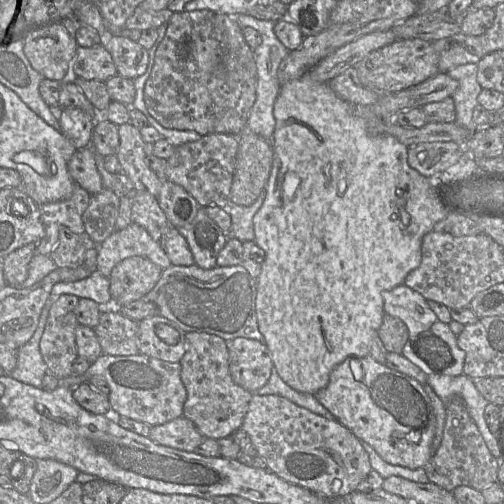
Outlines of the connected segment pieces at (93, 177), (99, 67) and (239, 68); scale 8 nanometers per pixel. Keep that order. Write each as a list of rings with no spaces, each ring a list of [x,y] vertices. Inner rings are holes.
[[[91,144],[77,149],[68,162],[68,170],[76,185],[91,195],[104,189],[102,177],[96,166],[95,151]]]
[[[102,44],[92,47],[78,46],[70,76],[106,82],[117,74],[113,58]]]
[[[212,10],[182,11],[173,13],[167,22],[165,37],[156,51],[154,66],[148,80],[145,83],[144,101],[147,109],[154,110],[157,113],[157,121],[161,125],[166,126],[166,128],[192,130],[198,132],[202,136],[212,133],[231,134],[238,136],[247,127],[250,111],[256,100],[256,88],[257,66],[254,50],[245,40],[242,27],[238,22],[238,17],[221,14]]]

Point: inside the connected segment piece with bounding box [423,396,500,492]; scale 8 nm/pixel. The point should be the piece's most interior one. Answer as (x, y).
(462, 458)

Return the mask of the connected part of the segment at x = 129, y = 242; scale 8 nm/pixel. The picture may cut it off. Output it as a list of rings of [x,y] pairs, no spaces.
[[[131,222],[123,229],[116,229],[97,245],[97,269],[109,278],[114,266],[131,256],[148,258],[162,270],[172,265],[160,241],[154,240],[143,227]]]

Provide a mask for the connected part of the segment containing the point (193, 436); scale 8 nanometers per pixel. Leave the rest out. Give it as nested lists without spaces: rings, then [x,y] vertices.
[[[185,416],[153,426],[149,438],[157,444],[187,452],[196,452],[205,439]]]

